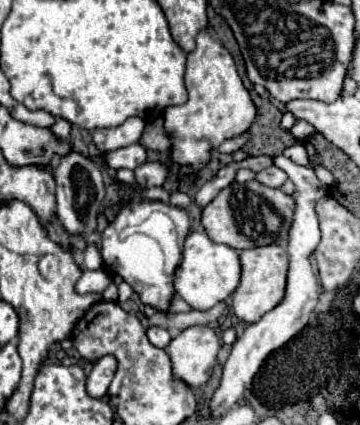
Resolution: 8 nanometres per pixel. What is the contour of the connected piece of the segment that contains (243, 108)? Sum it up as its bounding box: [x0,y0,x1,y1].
[163,28,255,174]

